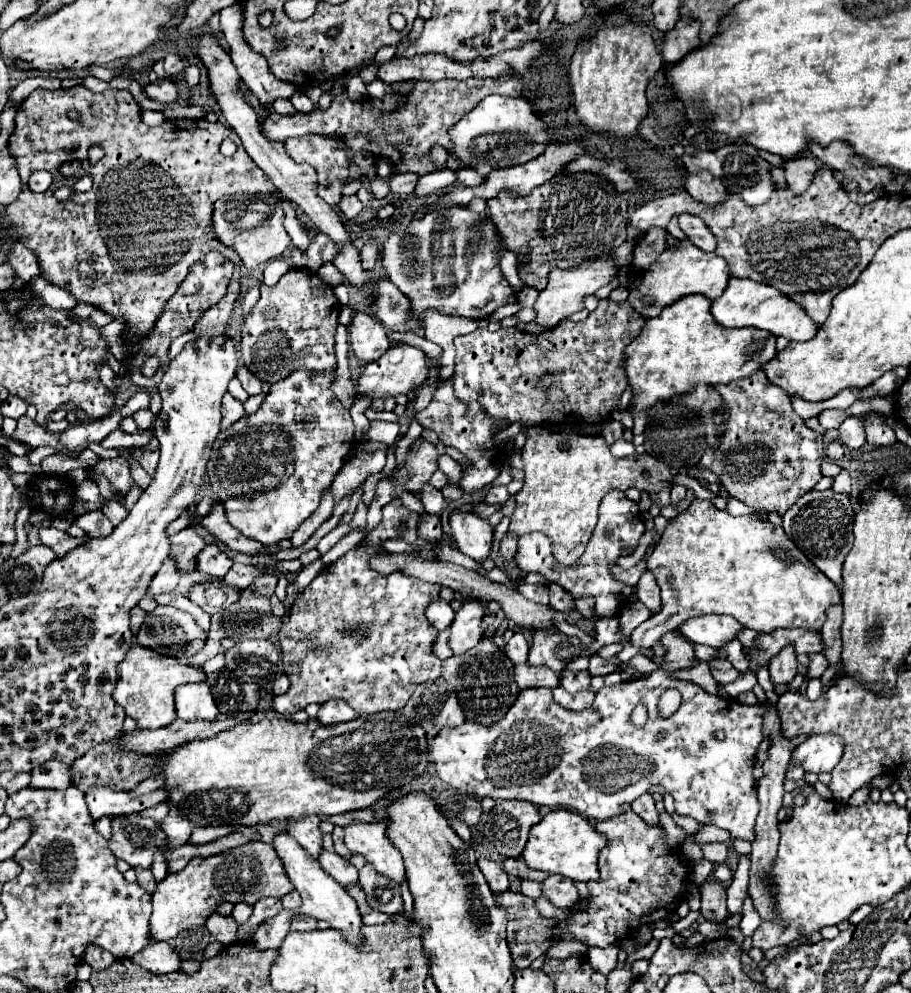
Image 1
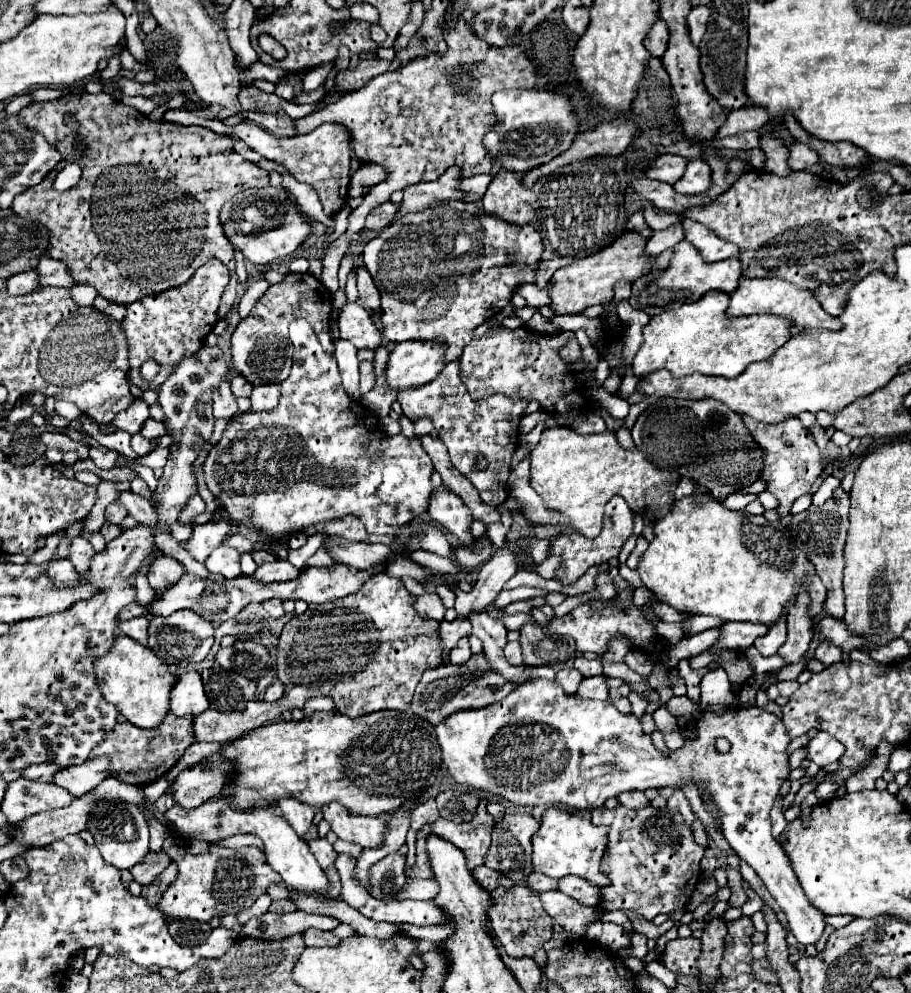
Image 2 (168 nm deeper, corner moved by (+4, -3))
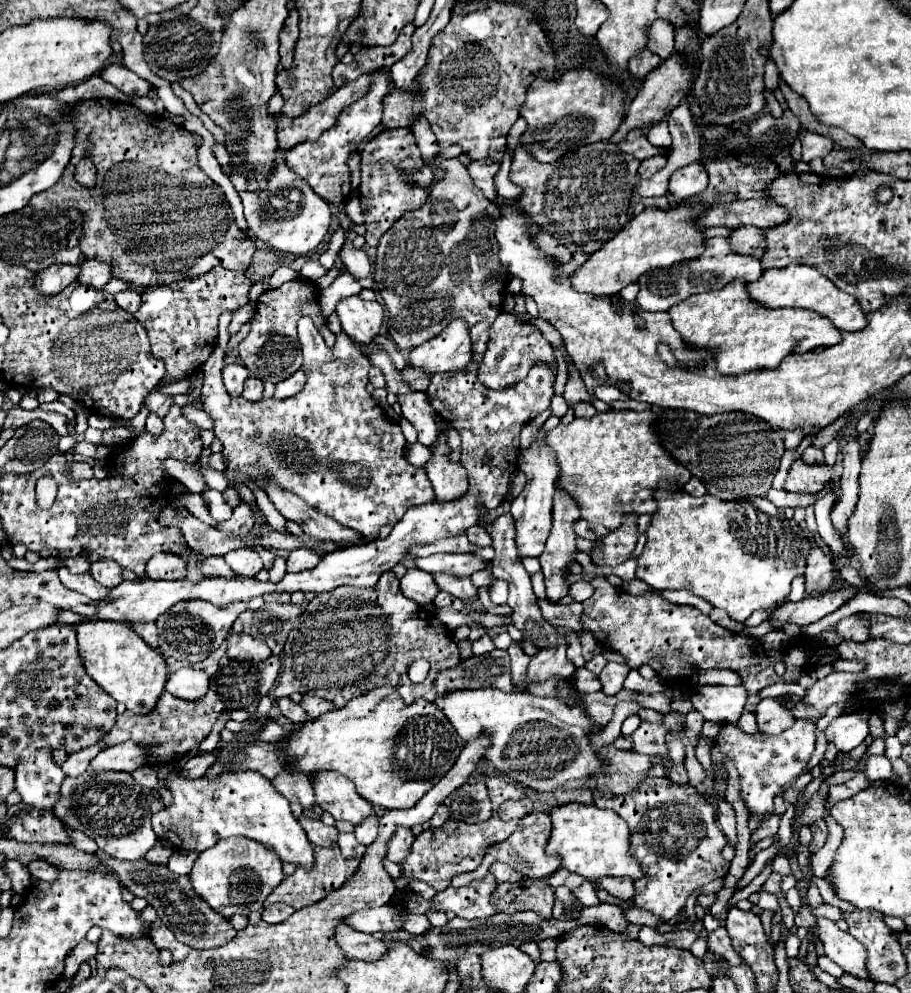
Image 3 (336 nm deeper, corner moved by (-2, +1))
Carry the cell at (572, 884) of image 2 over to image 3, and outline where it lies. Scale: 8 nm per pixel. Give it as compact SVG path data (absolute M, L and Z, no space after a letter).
M602 877L602 879L592 881L592 885L608 891L610 895L620 897L620 899L632 899L632 895L634 895L632 879L628 879L628 877L616 877L616 879L614 877Z

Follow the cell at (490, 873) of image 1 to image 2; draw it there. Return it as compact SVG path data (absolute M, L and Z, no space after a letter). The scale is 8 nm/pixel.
M486 865L476 867L472 873L474 873L474 879L476 879L486 891L492 891L492 889L496 889L496 887L508 887L508 889L510 889L510 887L514 885L512 879L504 877L502 873L498 873L498 871L494 871L494 869L488 869Z

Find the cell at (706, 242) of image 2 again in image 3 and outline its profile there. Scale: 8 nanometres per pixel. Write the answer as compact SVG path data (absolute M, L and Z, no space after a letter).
M756 227L730 229L730 235L726 239L728 239L732 251L736 251L736 253L754 255L758 259L764 255L764 239Z

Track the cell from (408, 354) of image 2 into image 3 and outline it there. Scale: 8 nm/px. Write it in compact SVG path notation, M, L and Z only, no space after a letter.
M456 319L438 337L412 349L410 365L434 375L460 371L470 363L470 357L472 357L472 341L468 335L468 325Z

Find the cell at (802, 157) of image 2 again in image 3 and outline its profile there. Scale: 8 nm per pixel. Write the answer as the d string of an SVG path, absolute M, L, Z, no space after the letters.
M800 131L800 139L802 139L802 161L810 163L816 157L826 157L832 147L834 141L828 137L822 137L818 133L810 133L810 131Z

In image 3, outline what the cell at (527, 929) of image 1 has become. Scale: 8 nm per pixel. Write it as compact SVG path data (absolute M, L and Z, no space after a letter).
M524 877L518 883L498 883L492 905L498 913L518 913L518 911L534 911L544 919L552 917L554 907L554 889L542 879Z

